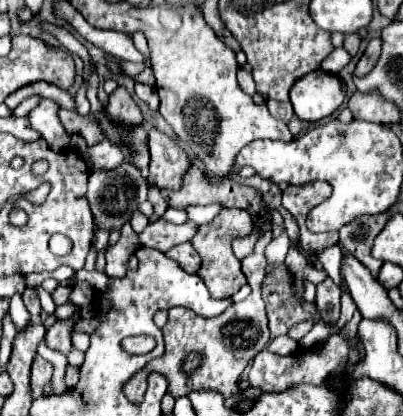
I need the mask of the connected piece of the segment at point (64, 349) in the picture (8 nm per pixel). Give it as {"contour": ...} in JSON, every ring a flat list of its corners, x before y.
{"contour":[[68,318,62,322,56,322,52,328,46,330,44,334,44,342,48,348,60,352,60,354,68,354,72,350,72,342,70,342,70,330,72,326,78,322,78,318]]}

